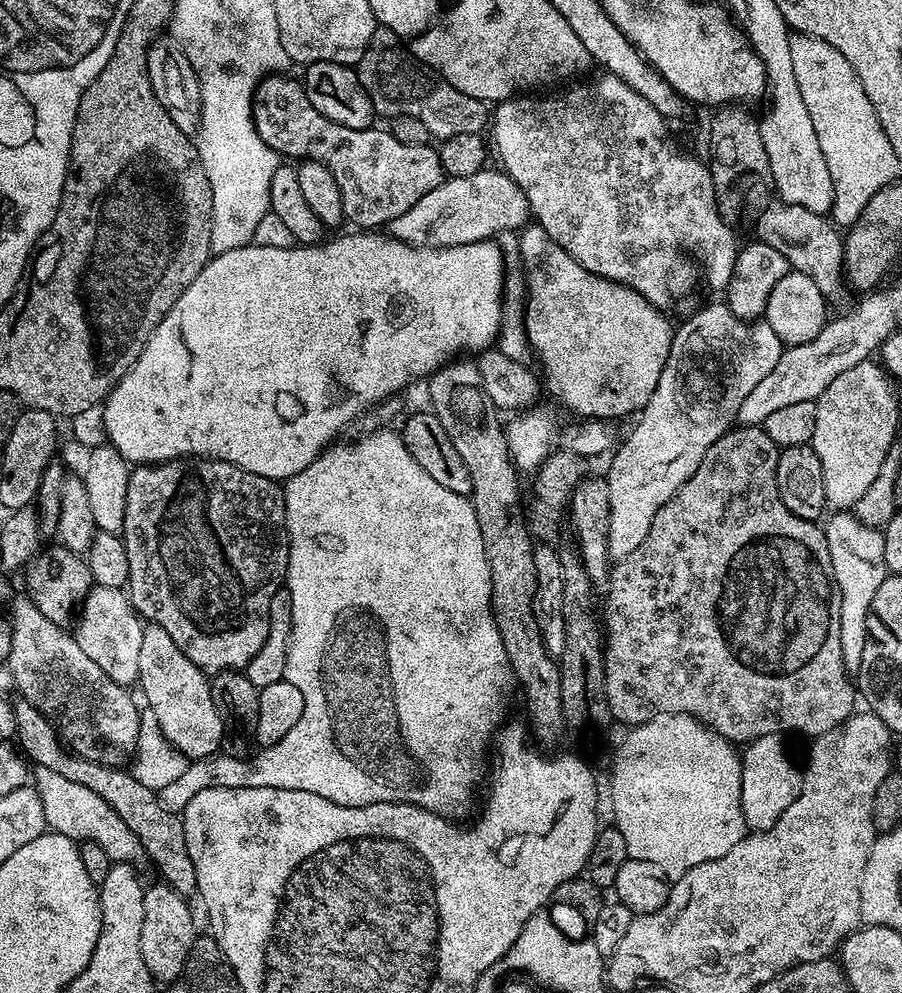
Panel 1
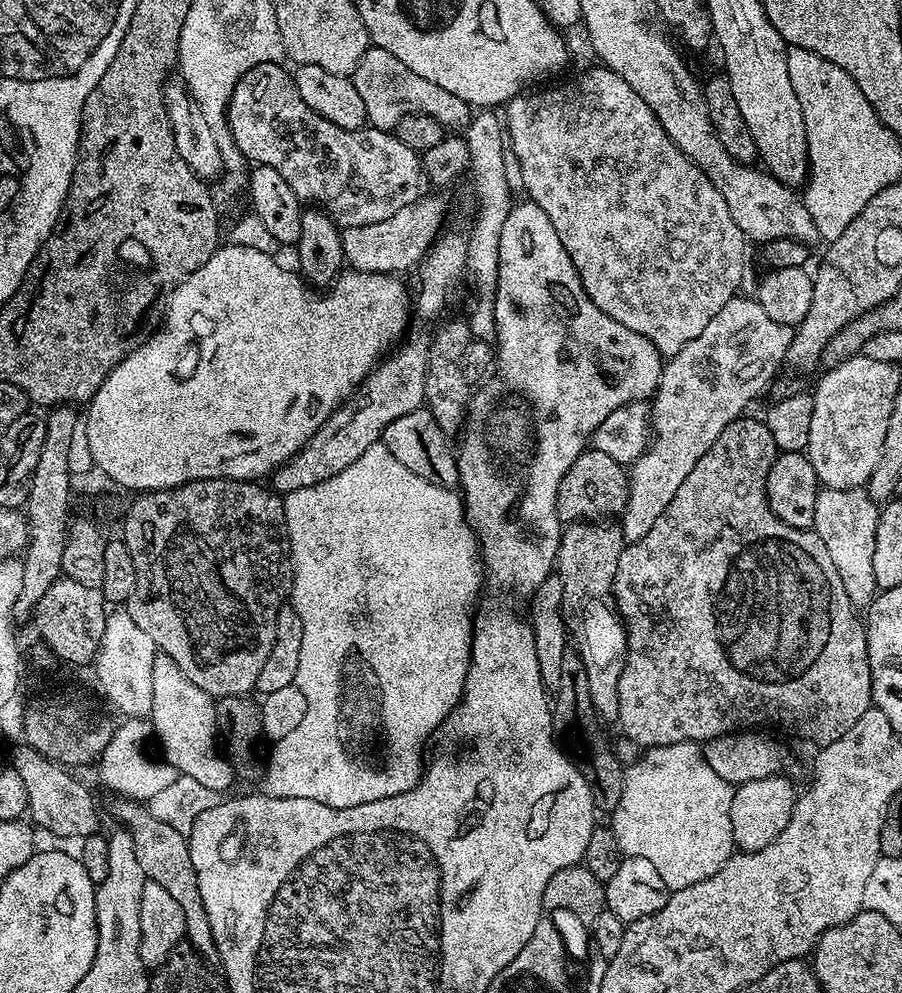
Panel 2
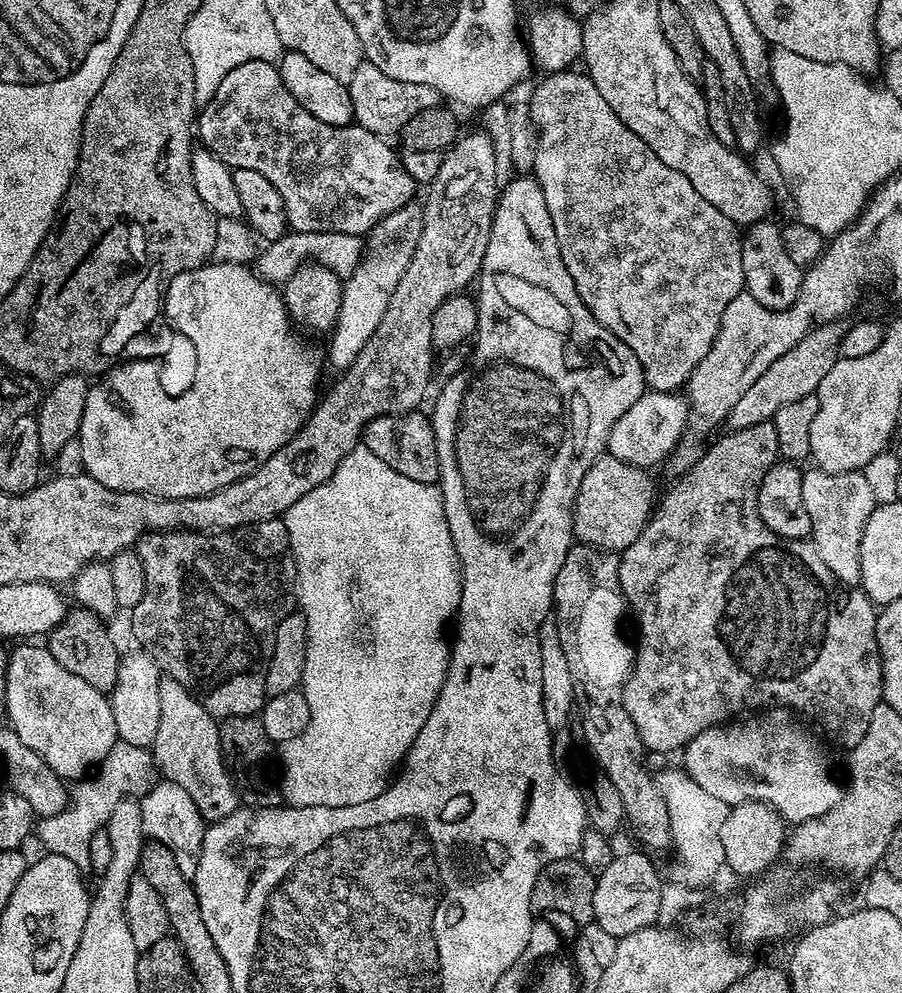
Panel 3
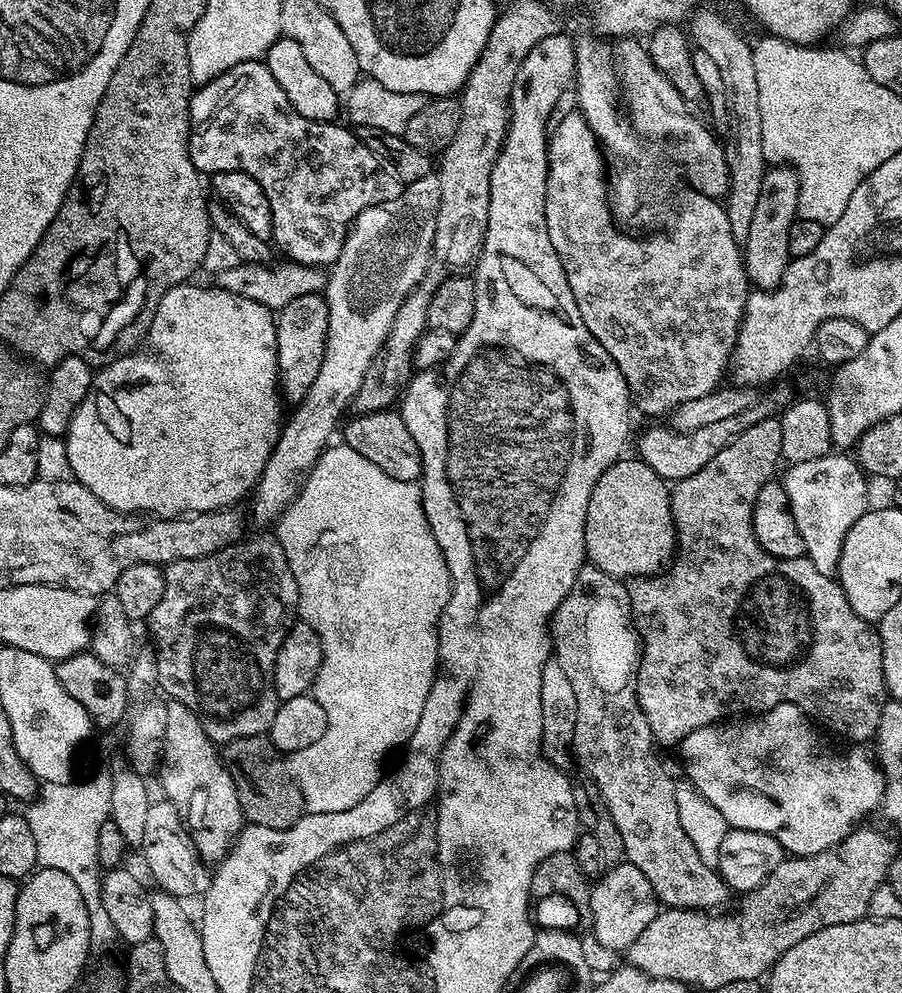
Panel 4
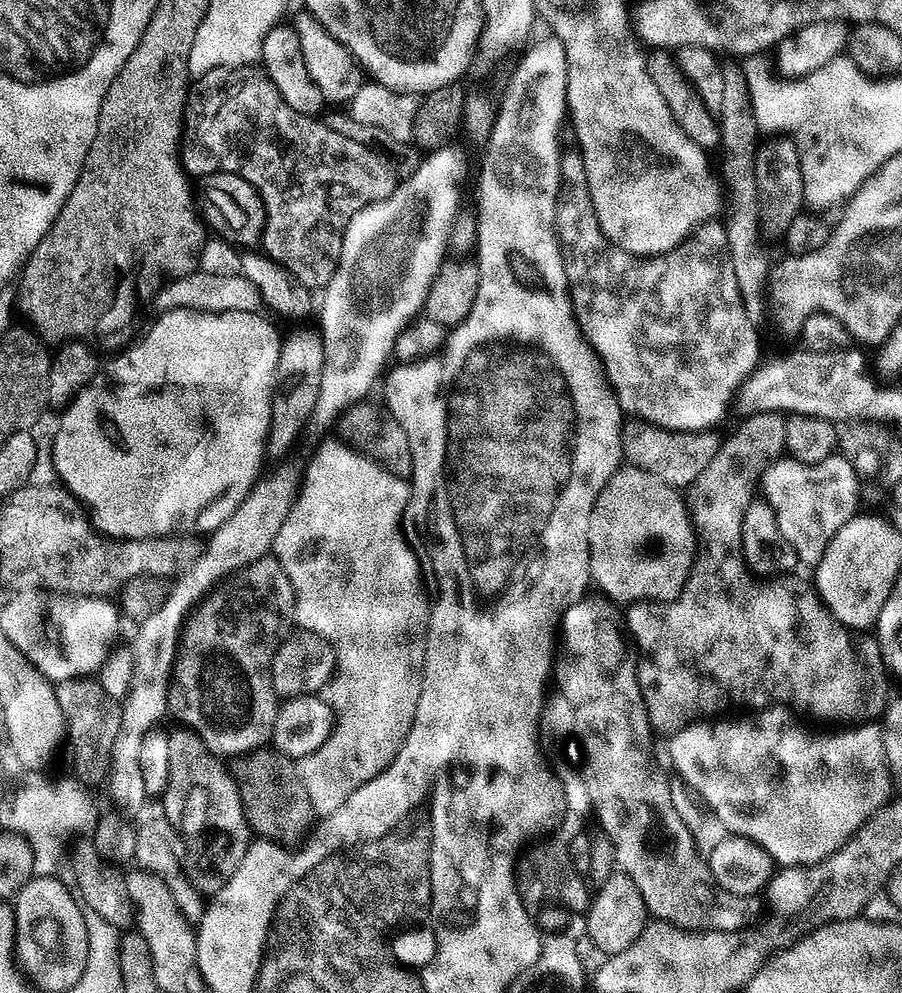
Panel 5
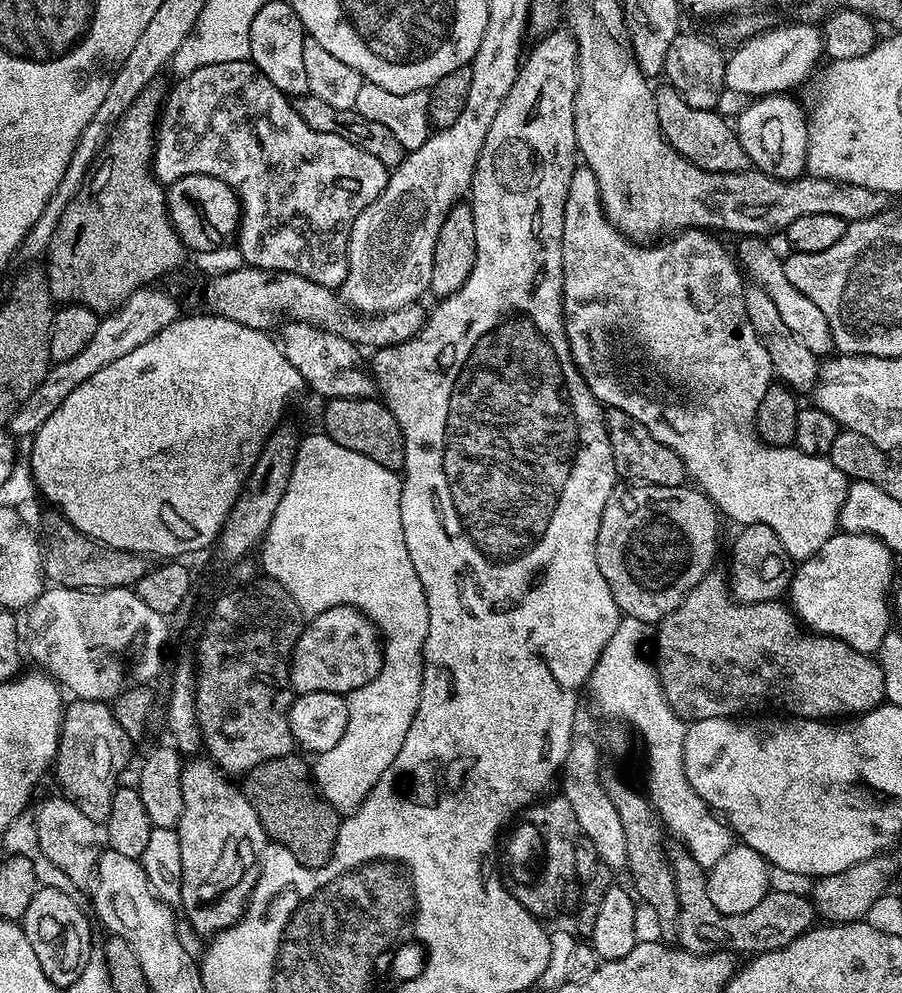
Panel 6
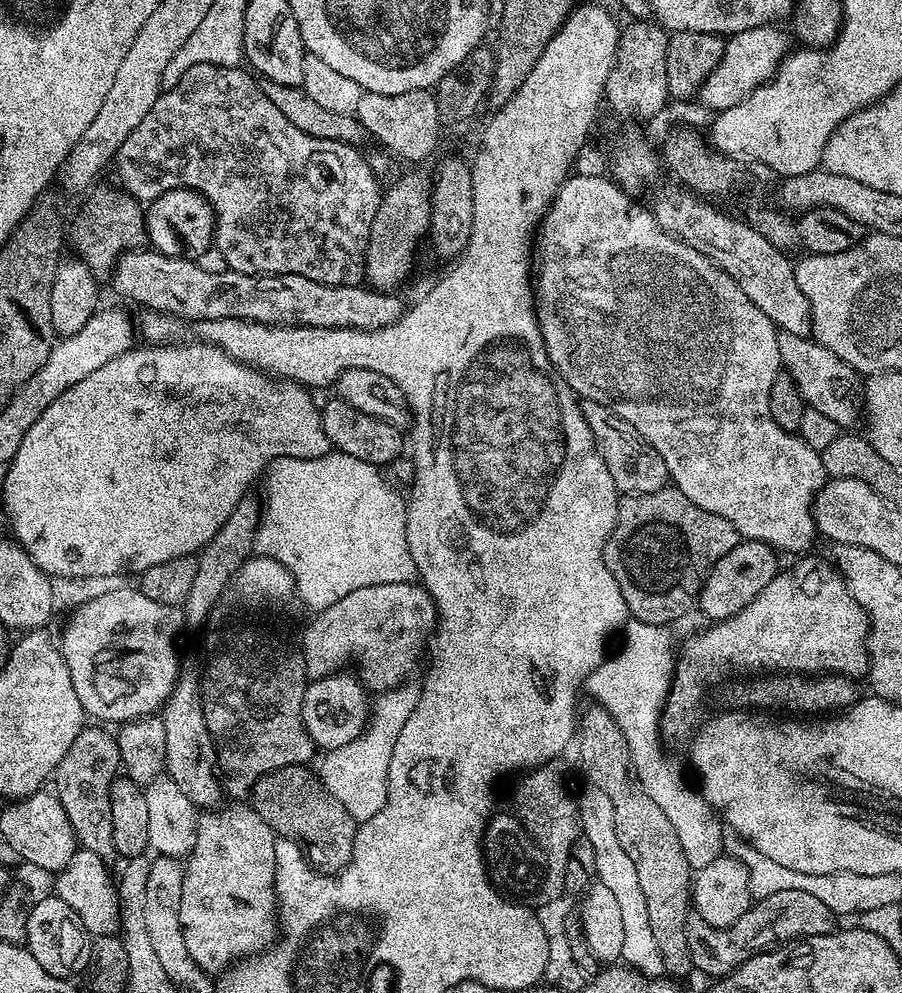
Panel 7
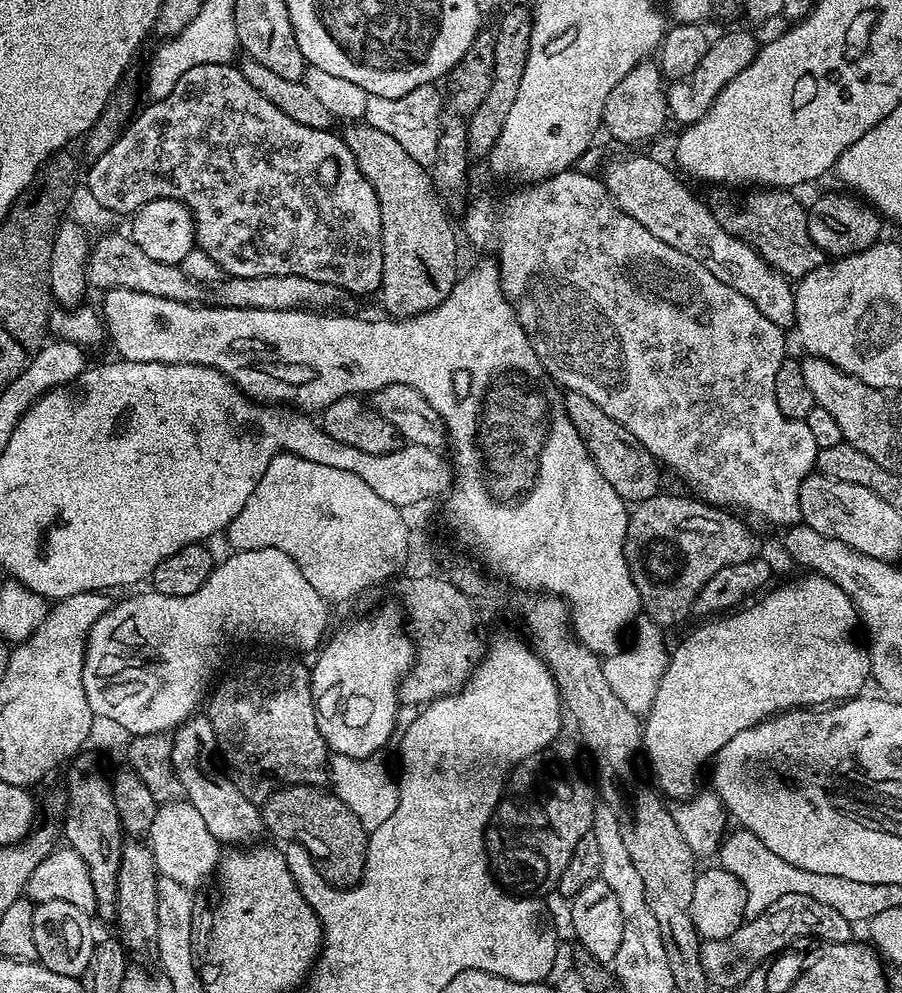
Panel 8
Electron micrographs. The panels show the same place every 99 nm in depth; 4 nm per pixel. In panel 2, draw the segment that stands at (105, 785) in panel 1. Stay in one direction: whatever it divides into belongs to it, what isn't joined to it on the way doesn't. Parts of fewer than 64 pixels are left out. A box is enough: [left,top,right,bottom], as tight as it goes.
[112,798,219,965]

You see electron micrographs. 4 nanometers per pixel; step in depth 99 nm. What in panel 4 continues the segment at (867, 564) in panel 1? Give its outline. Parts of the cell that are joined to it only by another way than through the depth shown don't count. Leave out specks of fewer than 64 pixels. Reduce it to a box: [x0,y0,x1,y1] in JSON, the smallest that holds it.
[782,454,869,576]

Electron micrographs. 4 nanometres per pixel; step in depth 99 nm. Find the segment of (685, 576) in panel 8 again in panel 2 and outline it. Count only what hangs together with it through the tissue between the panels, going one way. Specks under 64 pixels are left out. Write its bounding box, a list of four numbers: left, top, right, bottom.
[556,447,628,525]

